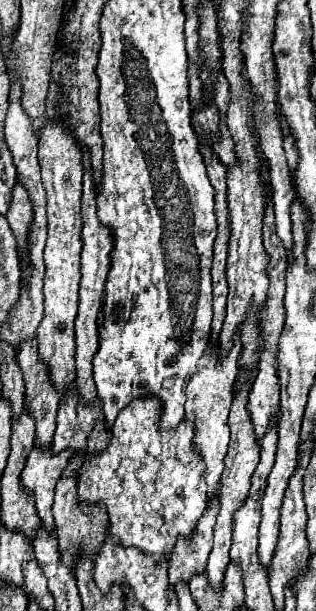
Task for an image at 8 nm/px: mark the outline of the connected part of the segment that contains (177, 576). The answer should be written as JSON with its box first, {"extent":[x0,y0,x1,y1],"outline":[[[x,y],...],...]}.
{"extent":[168,505,218,589],"outline":[[[218,505],[216,509],[206,509],[190,541],[184,541],[184,539],[176,541],[174,553],[170,557],[170,569],[168,569],[172,589],[178,583],[188,585],[192,577],[206,573],[208,555],[212,551],[212,531],[216,525],[216,515],[218,515]]]}

